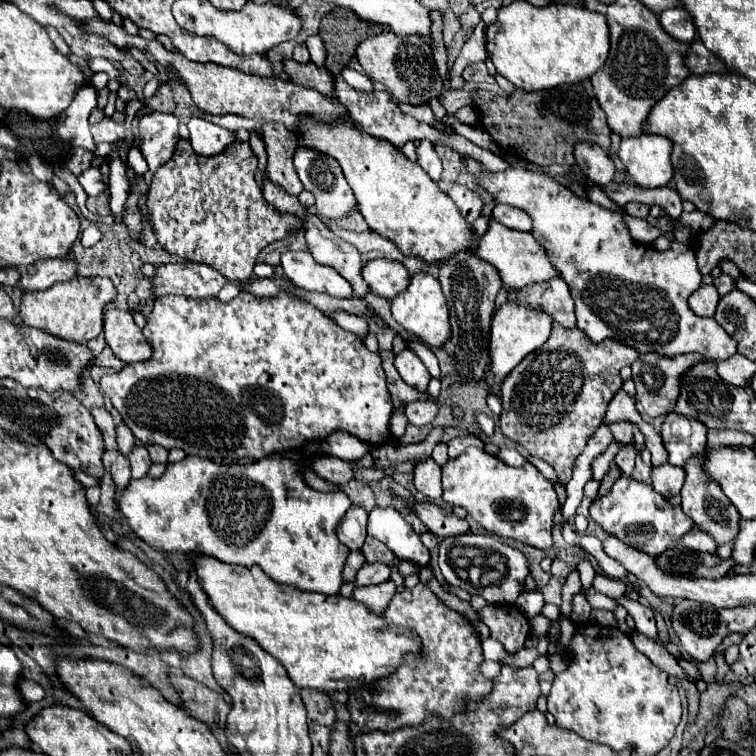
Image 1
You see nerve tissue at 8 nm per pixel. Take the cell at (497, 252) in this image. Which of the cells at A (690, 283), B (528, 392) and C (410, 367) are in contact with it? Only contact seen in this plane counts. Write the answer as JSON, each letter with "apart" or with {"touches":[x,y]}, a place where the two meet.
{"A":{"touches":[547,251]},"B":"apart","C":"apart"}

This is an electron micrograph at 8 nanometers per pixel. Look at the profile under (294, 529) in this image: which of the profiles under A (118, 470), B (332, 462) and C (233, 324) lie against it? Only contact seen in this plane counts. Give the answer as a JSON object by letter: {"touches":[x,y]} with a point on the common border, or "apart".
{"A":{"touches":[124,487]},"B":{"touches":[312,461]},"C":{"touches":[231,462]}}

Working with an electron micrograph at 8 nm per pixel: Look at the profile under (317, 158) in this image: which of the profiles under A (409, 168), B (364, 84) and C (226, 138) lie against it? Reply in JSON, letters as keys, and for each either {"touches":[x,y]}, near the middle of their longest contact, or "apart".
{"A":{"touches":[337,163]},"B":"apart","C":"apart"}

